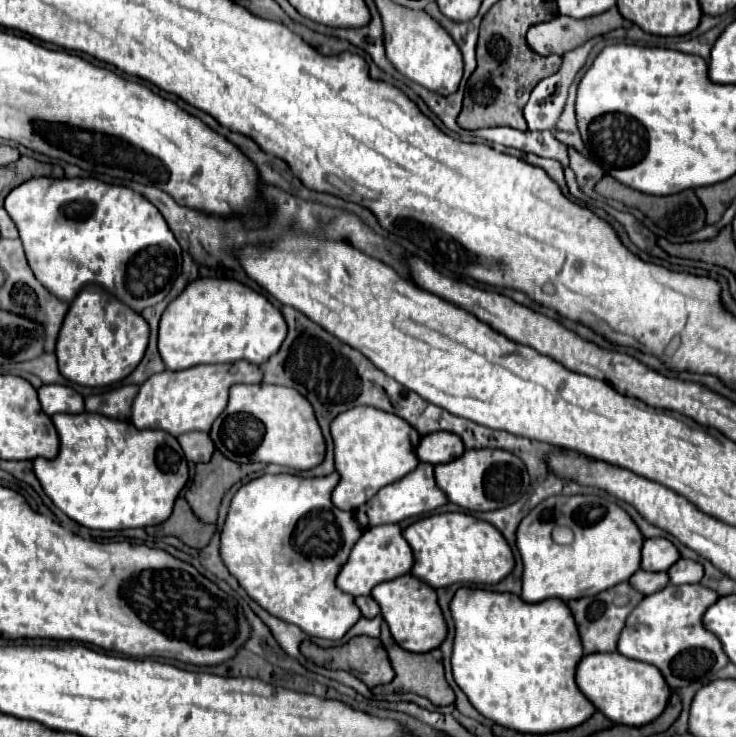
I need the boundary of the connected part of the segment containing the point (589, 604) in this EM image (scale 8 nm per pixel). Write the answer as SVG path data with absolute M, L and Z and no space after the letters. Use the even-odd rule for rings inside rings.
M621 582L621 584L617 584L617 586L609 588L609 590L599 592L597 596L569 600L567 604L569 604L571 612L573 612L575 622L577 622L585 654L615 650L617 648L617 640L619 640L619 632L625 626L625 618L629 616L629 612L637 606L637 602L641 598L643 598L643 594L635 592L627 582Z

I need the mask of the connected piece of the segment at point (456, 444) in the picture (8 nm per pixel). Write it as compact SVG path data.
M433 432L421 438L417 448L417 458L427 464L445 464L453 458L459 458L465 452L465 446L457 434L451 432Z

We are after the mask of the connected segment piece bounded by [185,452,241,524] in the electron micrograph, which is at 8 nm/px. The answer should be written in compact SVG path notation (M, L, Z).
M215 452L207 464L197 464L193 484L185 492L193 514L205 522L213 524L217 520L217 508L223 494L241 478L241 466L227 460L223 454Z

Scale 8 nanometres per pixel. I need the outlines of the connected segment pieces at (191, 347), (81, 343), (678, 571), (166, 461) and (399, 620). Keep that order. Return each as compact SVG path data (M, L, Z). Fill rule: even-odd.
M199 278L165 308L159 322L161 358L167 370L185 370L199 364L247 360L265 364L285 340L287 324L281 312L261 294L237 280Z
M97 286L83 288L77 298L71 302L69 312L63 320L59 338L57 338L57 358L59 358L59 372L75 384L81 386L109 386L127 378L137 364L141 362L149 340L149 324L143 320L141 314L133 312L129 306L119 302L113 294L105 290L97 290Z
M677 560L669 570L669 582L675 584L675 586L681 586L681 584L697 584L703 576L703 566L699 562L693 562L693 560Z
M57 414L53 416L61 448L53 460L33 460L35 476L43 492L71 520L93 530L143 528L165 522L171 516L173 502L189 478L187 460L175 436L163 430L137 430L131 422L105 418L101 414Z
M403 574L395 580L381 582L379 586L373 588L371 596L381 606L381 614L389 624L395 642L401 648L409 652L429 652L433 648L439 648L439 644L445 640L447 624L437 604L437 594L431 586L427 586L413 574Z

